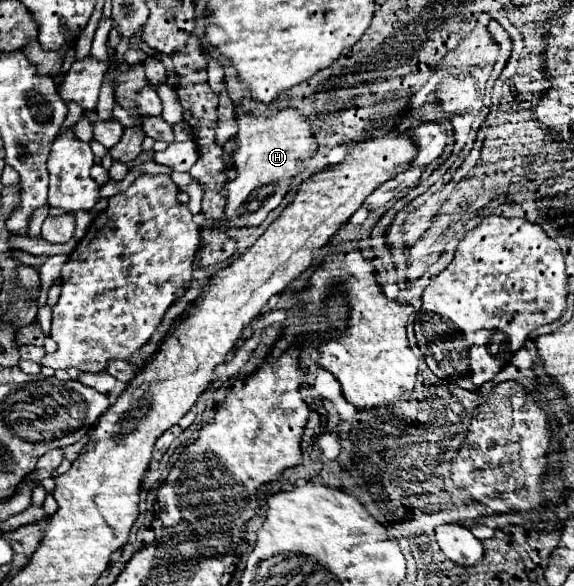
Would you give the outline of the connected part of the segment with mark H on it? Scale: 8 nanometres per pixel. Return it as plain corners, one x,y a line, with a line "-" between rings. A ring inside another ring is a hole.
285,108
271,118
239,116
237,142
239,150
235,152
235,166
229,176
235,176
227,182
229,202
225,206
227,228
259,226
271,210
275,210
285,194
291,190
291,180
303,172
309,164
309,158
317,152
319,144
313,136
311,120
307,114

